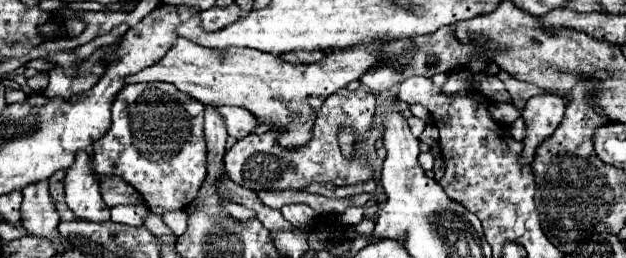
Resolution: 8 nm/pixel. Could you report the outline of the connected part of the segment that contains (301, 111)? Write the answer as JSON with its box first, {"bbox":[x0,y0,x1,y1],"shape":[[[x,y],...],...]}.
{"bbox":[126,37,390,147],"shape":[[[178,37],[178,43],[152,67],[142,69],[136,75],[126,77],[126,83],[150,83],[166,81],[176,85],[182,93],[198,99],[204,105],[238,105],[254,113],[258,123],[272,123],[274,129],[286,125],[278,143],[284,147],[298,147],[310,141],[312,125],[318,107],[324,99],[346,87],[350,81],[360,79],[370,67],[378,65],[384,55],[384,47],[390,41],[376,39],[368,43],[358,43],[344,49],[334,49],[318,63],[286,63],[280,57],[262,53],[256,49],[230,49],[228,53],[218,53],[216,49],[206,49],[194,41]]]}

